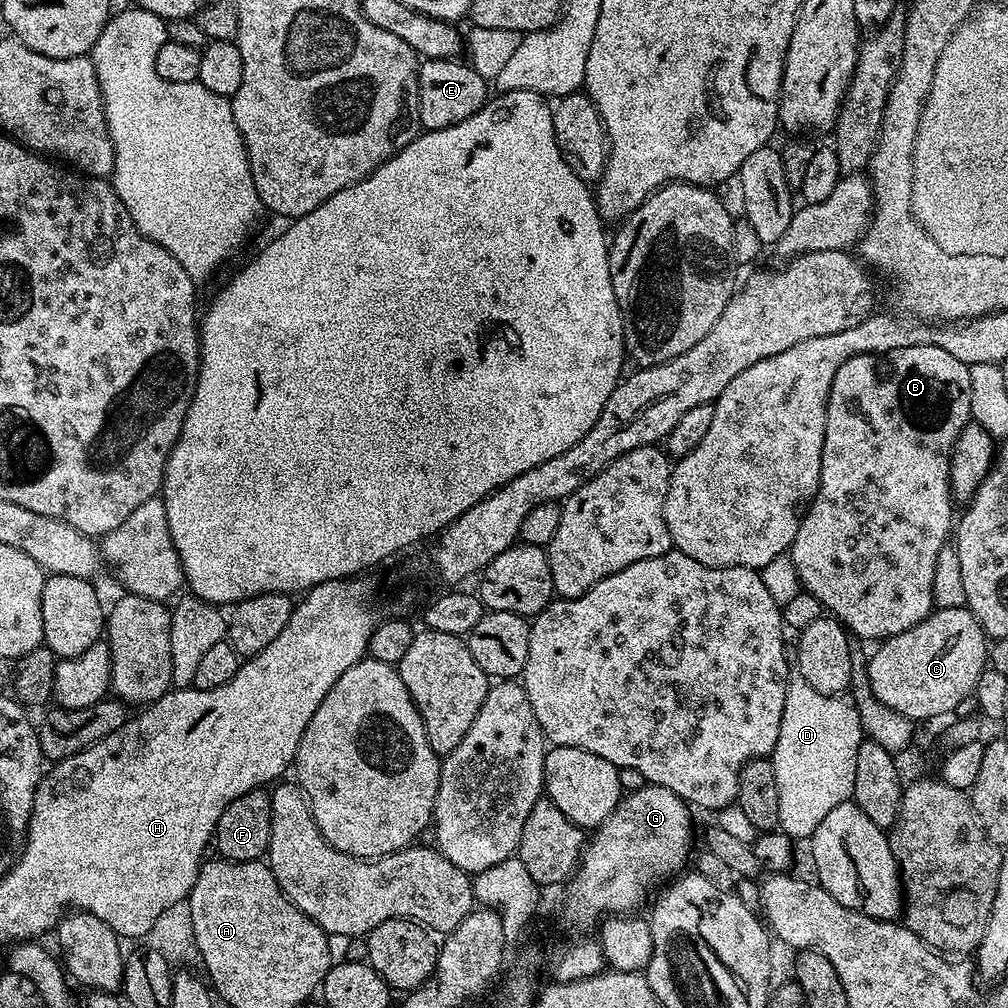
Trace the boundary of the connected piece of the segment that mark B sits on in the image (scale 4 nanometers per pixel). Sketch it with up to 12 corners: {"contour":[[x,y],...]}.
{"contour":[[970,370],[834,374],[790,559],[857,641],[934,610]]}

